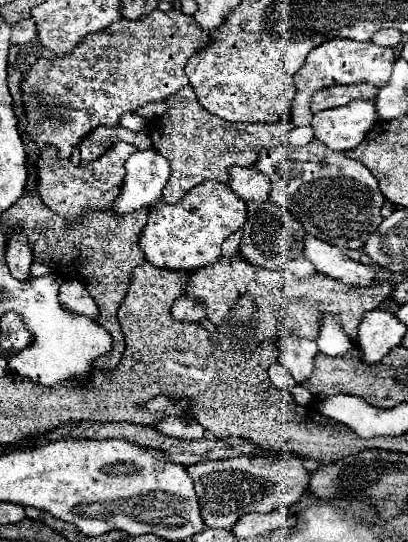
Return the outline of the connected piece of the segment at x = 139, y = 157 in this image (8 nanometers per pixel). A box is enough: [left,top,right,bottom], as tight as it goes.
[112,151,170,213]

